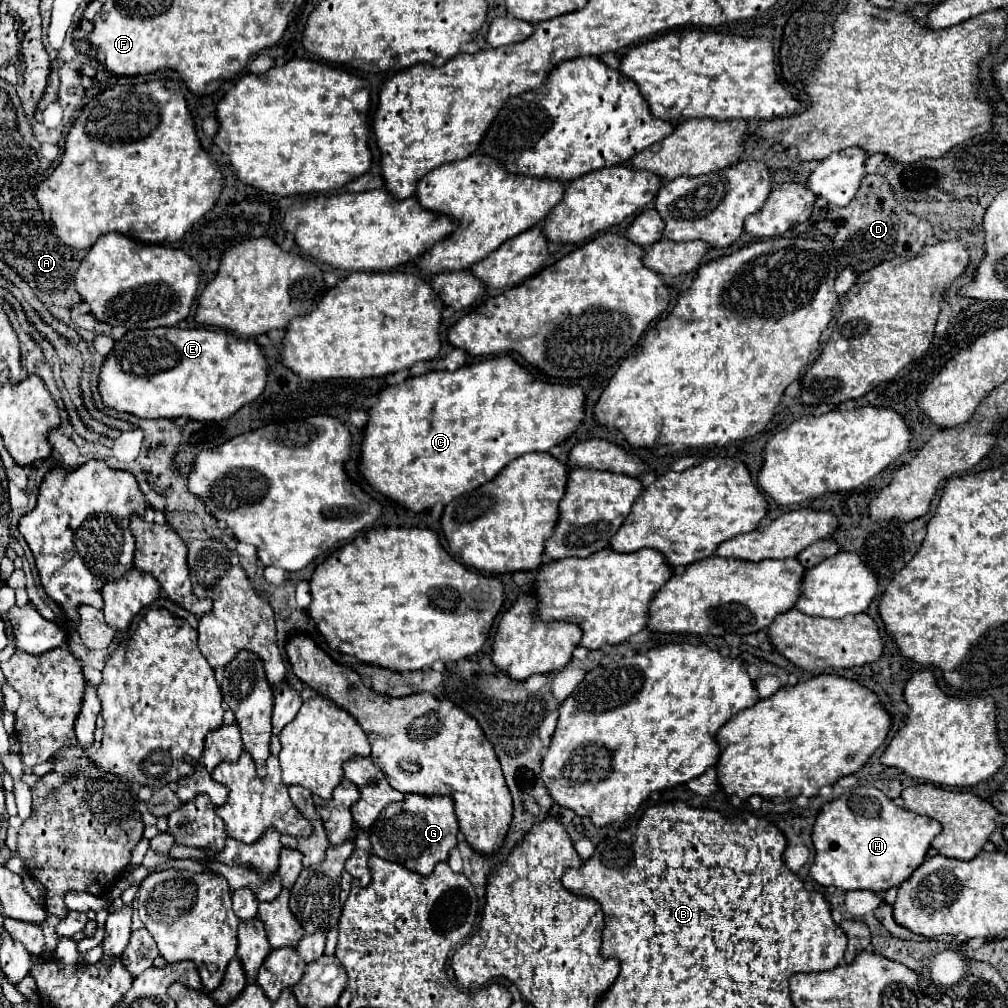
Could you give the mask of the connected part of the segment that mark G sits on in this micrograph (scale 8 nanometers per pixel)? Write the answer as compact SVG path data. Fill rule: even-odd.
M404 795L402 803L392 803L386 807L370 829L372 853L408 867L418 875L432 875L436 863L448 859L450 849L456 847L458 837L458 821L454 817L454 805L450 797L420 797L420 795Z

